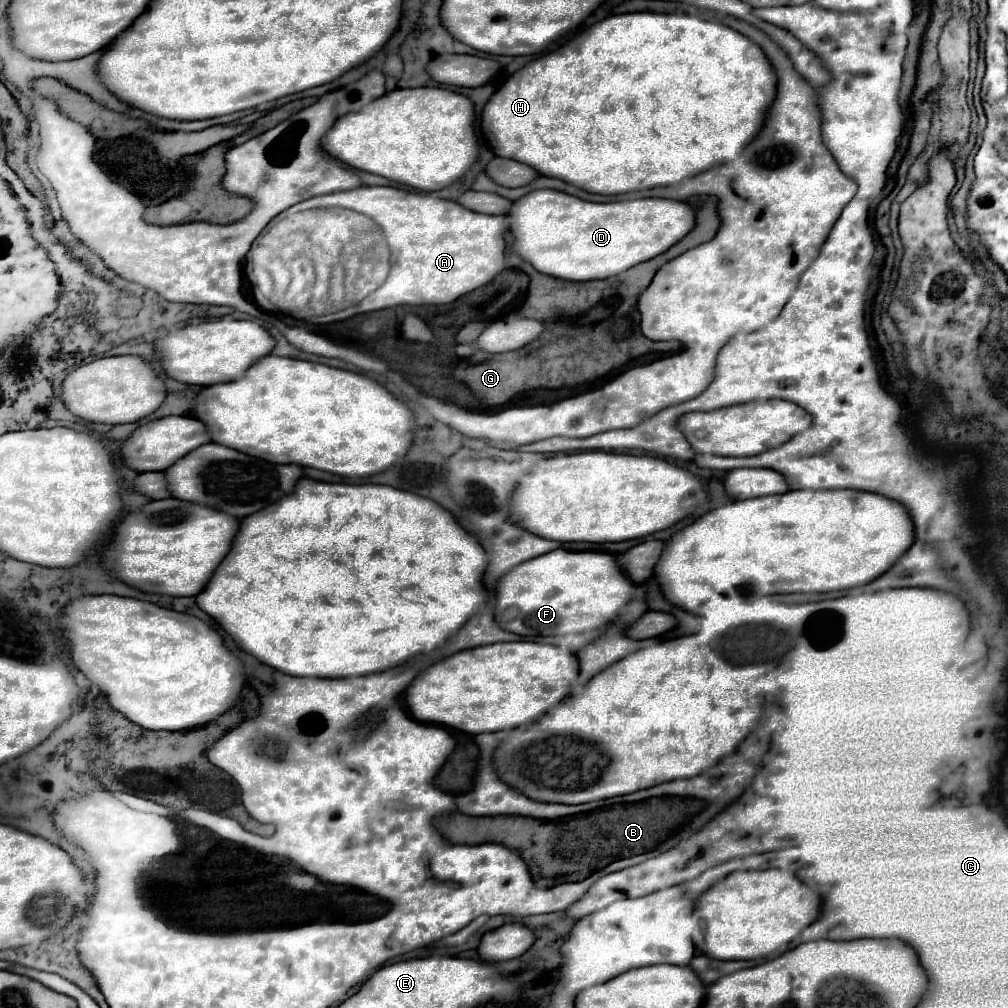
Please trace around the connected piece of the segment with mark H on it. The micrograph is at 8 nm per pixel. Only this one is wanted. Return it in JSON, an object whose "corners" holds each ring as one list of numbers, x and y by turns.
{"corners":[[625,13,625,15,611,15,603,21,597,21,571,37,563,47,557,51,545,53,539,59,529,61,525,67,515,71,503,87,499,87,487,105,483,107,481,115,481,131,485,135,487,131,487,141,491,145,491,151,497,157,507,157,515,159,519,163,525,163,533,167,537,173,545,177,555,177,561,181,567,181,579,189,585,189,589,193,599,193,599,195,621,195,629,191,643,191,651,187,663,187,663,185,673,185,679,183,687,177,693,177,711,165,723,163,729,157,737,155,745,145,753,141,753,137,759,133,759,127,763,123,763,117,767,113,767,107,771,105,775,95,775,75,765,59,763,51,751,43,745,35,713,23,713,21,703,21,693,15,685,13]]}

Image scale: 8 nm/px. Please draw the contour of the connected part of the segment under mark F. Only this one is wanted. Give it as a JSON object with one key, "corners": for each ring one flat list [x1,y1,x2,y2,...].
{"corners":[[555,549,541,557,519,563,509,573,497,581,497,601,495,601,495,621,501,629,535,637,535,635,567,635,567,633,587,633,603,627,613,619,617,609,625,607,633,595,635,585,619,571,619,565,609,553,573,553,565,549]]}

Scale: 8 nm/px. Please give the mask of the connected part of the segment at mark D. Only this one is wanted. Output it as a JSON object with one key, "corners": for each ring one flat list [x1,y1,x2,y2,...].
{"corners":[[539,189,513,201,509,213,513,253,531,263,539,273,567,279,607,279,627,271,681,241,695,223,693,211,673,199,633,199,615,203,591,203,579,197]]}

